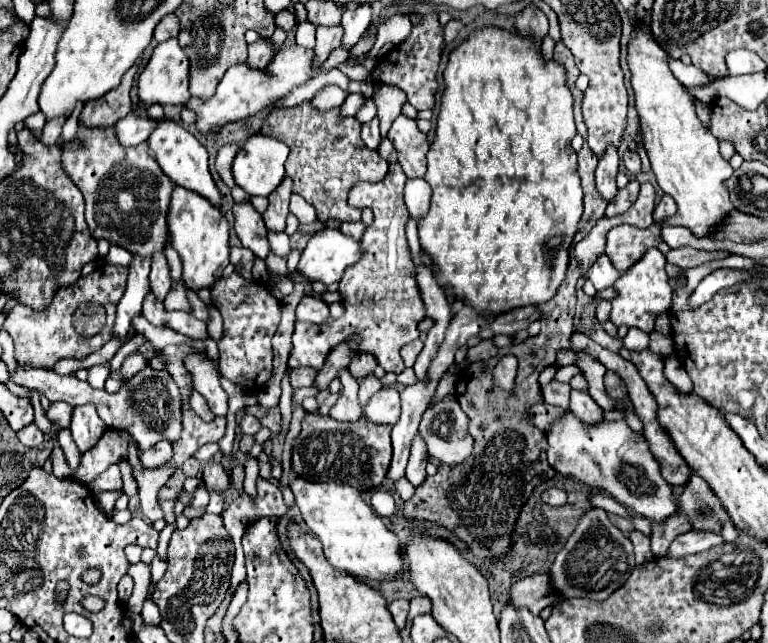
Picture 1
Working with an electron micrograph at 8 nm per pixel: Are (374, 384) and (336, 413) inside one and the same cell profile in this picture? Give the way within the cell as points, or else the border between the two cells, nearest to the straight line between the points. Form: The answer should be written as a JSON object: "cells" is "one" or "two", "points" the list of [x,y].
{"cells":"two","points":[[359,384],[360,388],[358,389],[358,399],[360,405],[363,408]]}

